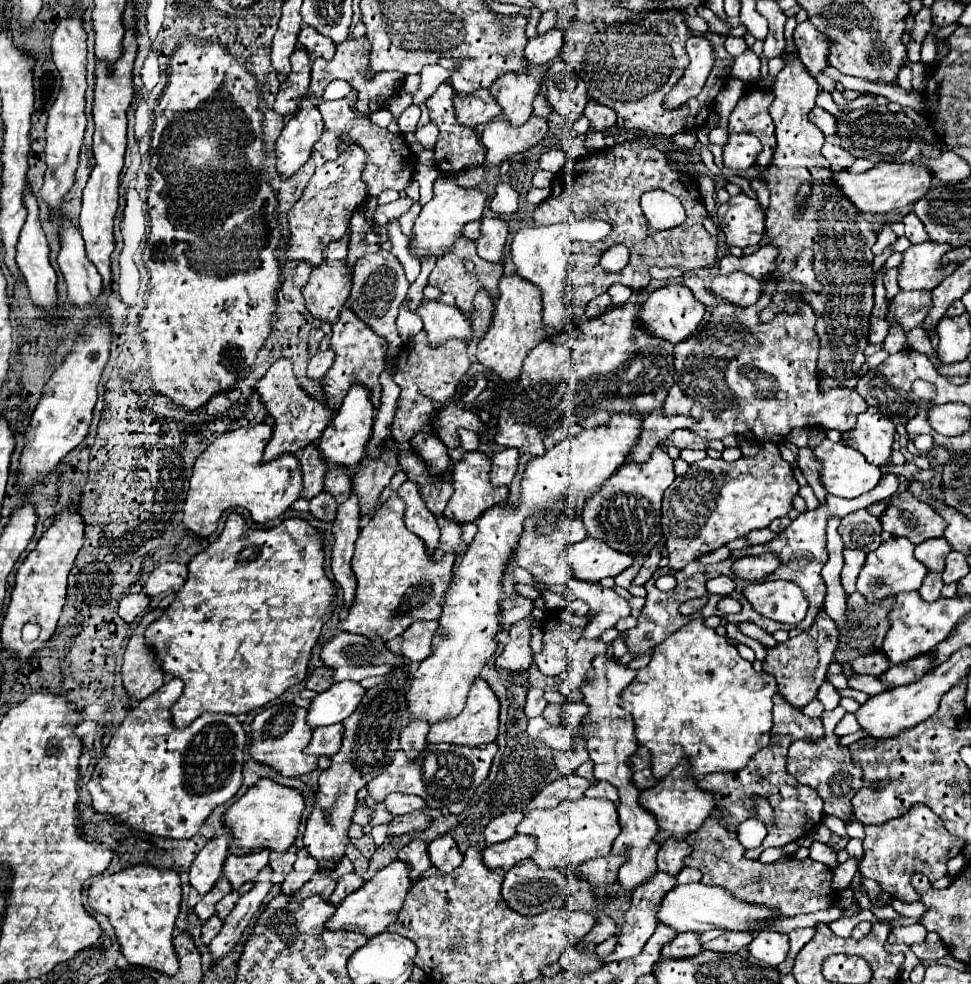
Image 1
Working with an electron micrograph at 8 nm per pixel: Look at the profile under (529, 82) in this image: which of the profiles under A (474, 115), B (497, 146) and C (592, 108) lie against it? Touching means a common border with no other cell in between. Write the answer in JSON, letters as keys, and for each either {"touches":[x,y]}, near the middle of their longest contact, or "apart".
{"A":{"touches":[496,100]},"B":{"touches":[513,124]},"C":"apart"}

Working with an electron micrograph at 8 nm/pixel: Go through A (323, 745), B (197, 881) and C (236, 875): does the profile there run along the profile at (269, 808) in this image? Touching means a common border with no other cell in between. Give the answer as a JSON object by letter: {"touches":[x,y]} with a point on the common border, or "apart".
{"A":"apart","B":{"touches":[231,842]},"C":{"touches":[250,851]}}

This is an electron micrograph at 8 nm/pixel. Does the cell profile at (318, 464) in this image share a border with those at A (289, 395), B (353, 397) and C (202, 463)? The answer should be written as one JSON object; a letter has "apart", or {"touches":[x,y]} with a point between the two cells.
{"A":{"touches":[307,445]},"B":{"touches":[321,454]},"C":{"touches":[301,473]}}

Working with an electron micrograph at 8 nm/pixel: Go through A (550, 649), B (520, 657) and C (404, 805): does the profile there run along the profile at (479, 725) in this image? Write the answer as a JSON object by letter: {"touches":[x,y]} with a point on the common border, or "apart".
{"A":"apart","B":"apart","C":"apart"}

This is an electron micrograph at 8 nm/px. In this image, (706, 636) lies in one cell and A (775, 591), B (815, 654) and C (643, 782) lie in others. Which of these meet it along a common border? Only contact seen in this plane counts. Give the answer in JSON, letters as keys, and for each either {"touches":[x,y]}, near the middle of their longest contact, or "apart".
{"A":"apart","B":{"touches":[774,679]},"C":{"touches":[653,774]}}

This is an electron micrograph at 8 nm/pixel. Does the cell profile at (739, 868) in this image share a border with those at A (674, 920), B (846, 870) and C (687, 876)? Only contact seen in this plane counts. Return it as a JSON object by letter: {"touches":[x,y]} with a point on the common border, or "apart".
{"A":{"touches":[740,898]},"B":{"touches":[832,882]},"C":{"touches":[695,868]}}

